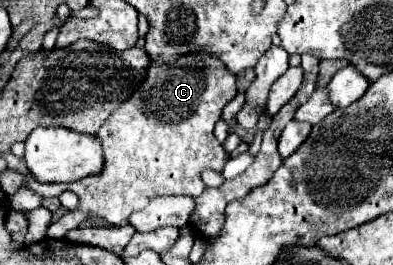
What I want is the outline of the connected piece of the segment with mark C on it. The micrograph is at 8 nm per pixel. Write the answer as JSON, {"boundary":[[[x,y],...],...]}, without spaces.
{"boundary":[[[189,53],[183,57],[177,57],[175,61],[167,65],[159,65],[157,61],[149,61],[147,77],[141,83],[141,87],[127,99],[123,105],[119,105],[111,117],[103,123],[103,127],[97,131],[97,139],[103,147],[103,171],[99,175],[83,177],[75,183],[33,183],[27,175],[27,187],[37,191],[43,197],[55,197],[63,191],[73,191],[79,195],[81,205],[75,211],[65,213],[59,221],[51,223],[47,229],[47,237],[51,239],[63,239],[67,231],[77,229],[79,223],[87,219],[87,215],[95,213],[101,215],[111,225],[121,225],[125,217],[129,217],[135,211],[141,211],[153,197],[159,195],[191,195],[197,197],[203,193],[205,185],[201,181],[203,169],[221,171],[227,153],[221,147],[221,143],[215,139],[213,143],[213,127],[221,119],[223,107],[237,95],[237,75],[231,73],[223,61],[219,61],[211,53]]]}

